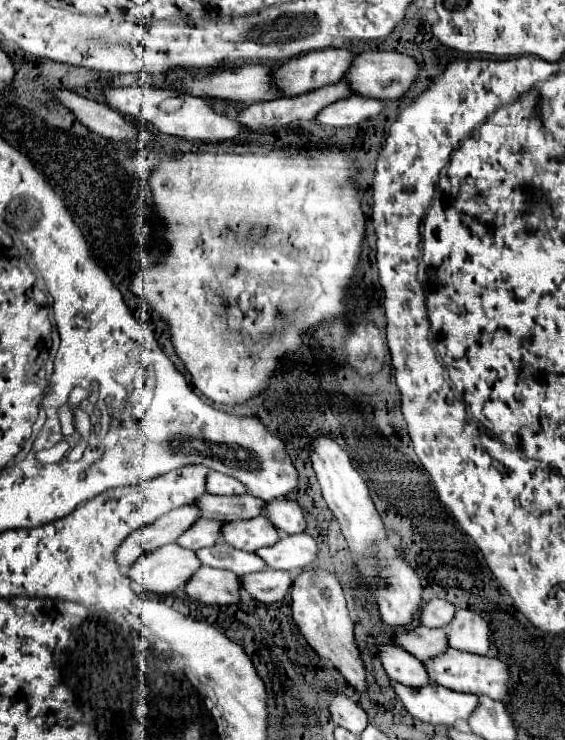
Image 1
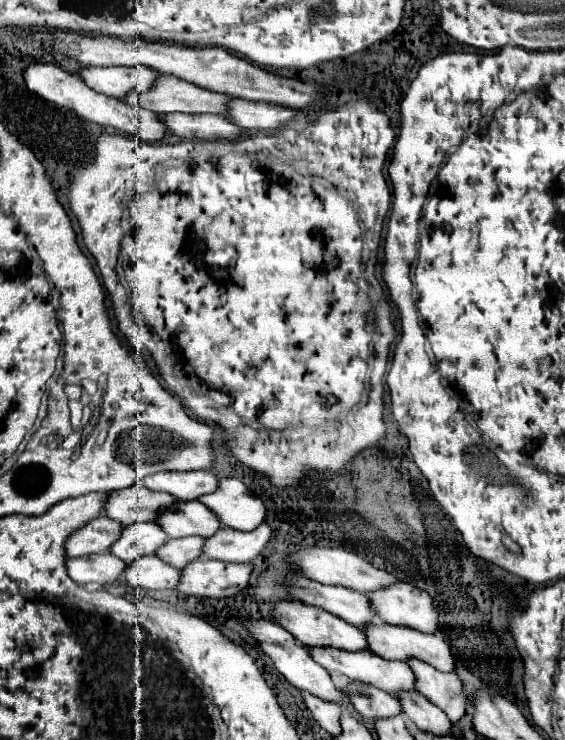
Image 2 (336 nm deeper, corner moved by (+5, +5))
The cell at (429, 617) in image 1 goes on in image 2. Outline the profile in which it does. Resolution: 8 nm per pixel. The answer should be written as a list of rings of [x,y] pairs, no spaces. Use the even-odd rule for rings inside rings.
[[[308,549],[308,551],[298,551],[298,553],[294,553],[292,561],[298,563],[298,567],[302,569],[302,573],[308,579],[320,581],[324,585],[340,585],[340,587],[346,587],[346,589],[360,591],[364,595],[374,593],[374,591],[384,589],[384,587],[392,587],[394,583],[400,583],[400,579],[394,577],[392,573],[388,573],[384,569],[378,569],[378,567],[366,563],[366,559],[362,559],[362,557],[358,557],[358,555],[350,553],[350,551],[344,551],[344,549]]]

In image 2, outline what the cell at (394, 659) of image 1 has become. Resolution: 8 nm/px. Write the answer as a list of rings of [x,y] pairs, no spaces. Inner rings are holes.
[[[278,603],[276,611],[274,611],[276,621],[288,629],[302,645],[308,647],[332,647],[332,649],[342,649],[342,651],[370,651],[368,645],[368,637],[362,629],[342,621],[340,617],[324,611],[324,609],[316,609],[304,603]]]

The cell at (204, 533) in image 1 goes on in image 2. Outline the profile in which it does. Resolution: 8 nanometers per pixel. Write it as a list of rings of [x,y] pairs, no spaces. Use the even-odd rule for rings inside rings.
[[[134,523],[124,527],[120,539],[112,545],[110,553],[126,561],[128,565],[144,555],[154,555],[170,537],[156,523]]]

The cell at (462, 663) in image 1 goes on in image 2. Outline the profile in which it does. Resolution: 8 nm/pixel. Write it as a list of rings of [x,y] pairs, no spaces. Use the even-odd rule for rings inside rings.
[[[374,623],[374,625],[366,627],[366,633],[368,633],[368,645],[372,645],[372,653],[376,653],[384,659],[392,659],[392,661],[420,659],[420,661],[430,663],[438,671],[456,673],[456,657],[454,657],[450,645],[438,635],[428,635],[428,633],[424,635],[424,633],[416,633],[414,629],[404,629],[404,627],[396,627],[396,625],[388,625],[388,623]]]

